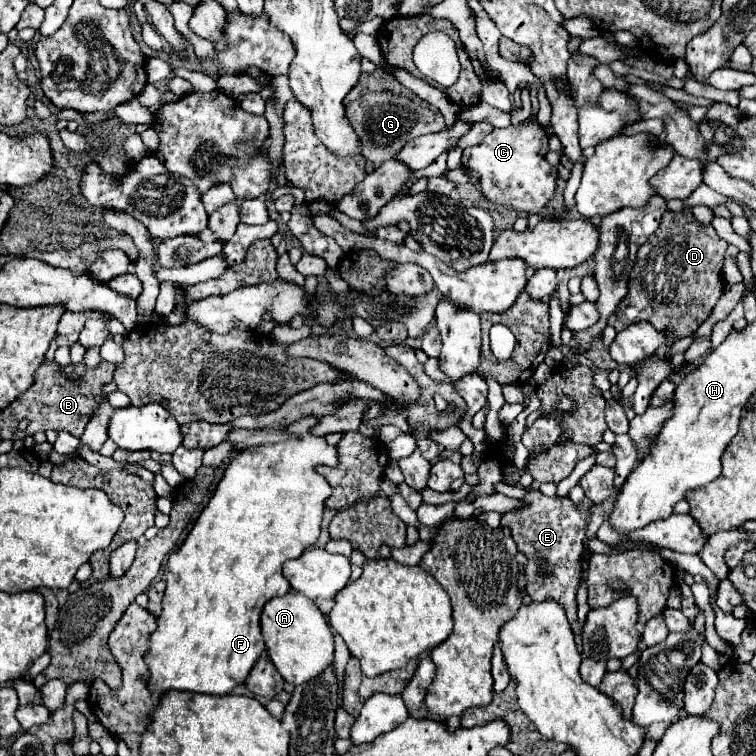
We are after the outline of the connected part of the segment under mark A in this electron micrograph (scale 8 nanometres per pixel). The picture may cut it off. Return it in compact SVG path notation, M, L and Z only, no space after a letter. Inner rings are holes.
M290 590L284 596L276 596L266 602L262 610L262 636L266 642L266 652L280 672L280 676L290 684L304 684L312 676L318 676L334 660L334 640L332 630L320 608L304 594Z

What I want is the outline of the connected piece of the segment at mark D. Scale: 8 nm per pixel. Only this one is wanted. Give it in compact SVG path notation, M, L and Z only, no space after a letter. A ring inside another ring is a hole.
M690 210L664 212L660 228L640 246L630 272L628 296L624 300L630 308L636 308L636 320L646 320L674 338L696 332L724 290L720 272L726 248L728 242L712 226L696 224ZM700 308L704 308L704 314L700 314Z

